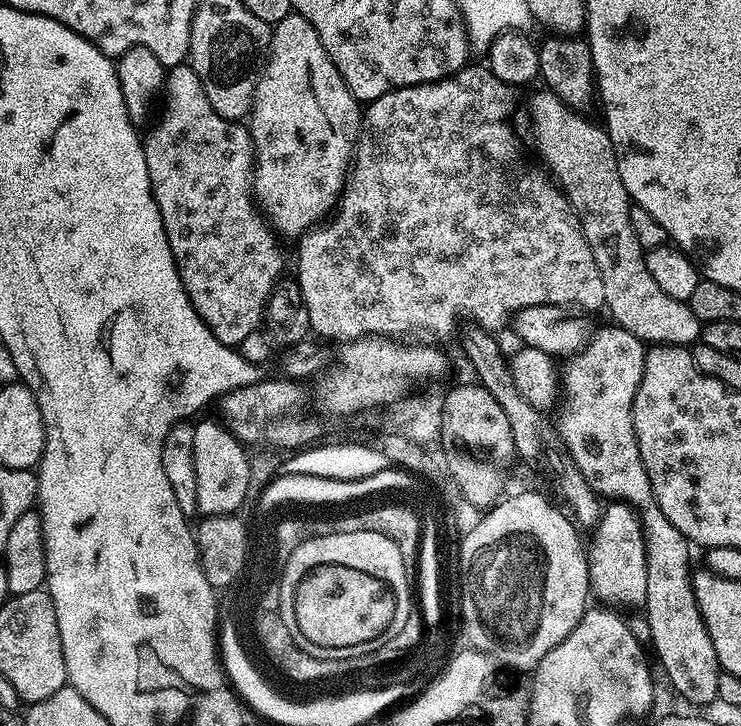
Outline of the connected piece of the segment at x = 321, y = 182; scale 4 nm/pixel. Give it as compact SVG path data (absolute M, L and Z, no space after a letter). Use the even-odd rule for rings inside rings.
M293 14L282 18L282 22L272 28L268 58L260 69L260 77L252 91L252 110L246 120L248 133L252 135L254 153L254 203L281 237L304 236L339 205L350 165L354 160L356 142L360 138L361 119L361 101L350 94L350 86L346 86L342 74L338 74L338 66L330 62L322 46L322 38L318 38L318 30L314 30L314 26L301 16ZM312 64L320 64L320 96L324 100L320 100L315 86L312 85Z

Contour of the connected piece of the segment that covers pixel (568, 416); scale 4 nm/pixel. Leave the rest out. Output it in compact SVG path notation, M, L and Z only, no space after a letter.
M607 327L600 328L597 332L595 329L578 354L569 355L563 361L564 368L562 364L562 371L558 376L558 384L562 389L562 399L558 404L560 417L555 417L554 423L560 433L560 440L568 447L568 452L574 458L578 470L582 470L590 487L601 497L609 496L609 501L623 502L639 513L646 554L646 596L642 608L643 611L648 611L645 613L650 622L651 647L656 648L656 656L668 675L667 683L674 689L677 697L685 696L692 704L713 703L718 694L718 678L722 669L718 654L714 654L714 642L710 642L710 634L706 630L692 589L693 549L688 539L678 530L678 526L674 526L674 522L670 522L670 518L662 514L654 490L650 486L646 466L642 466L642 454L638 450L638 438L634 434L632 407L639 383L642 382L646 344L634 334L630 334L630 330Z

